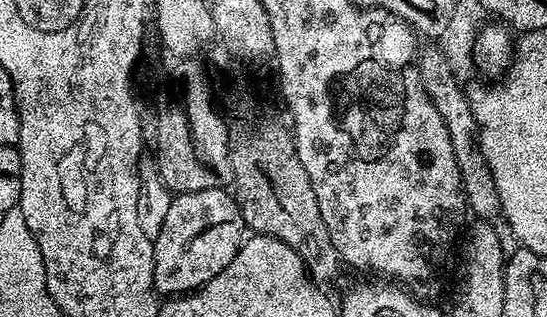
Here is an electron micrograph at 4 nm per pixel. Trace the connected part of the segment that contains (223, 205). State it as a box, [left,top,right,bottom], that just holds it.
[153,187,245,295]

